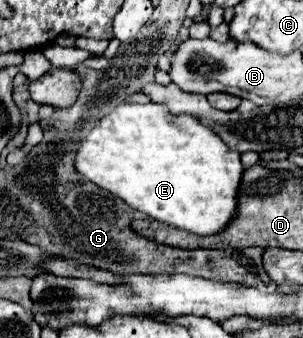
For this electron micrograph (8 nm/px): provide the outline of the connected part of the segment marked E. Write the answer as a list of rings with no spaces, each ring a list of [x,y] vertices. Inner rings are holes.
[[[122,103],[96,121],[78,145],[74,167],[84,179],[120,197],[132,209],[196,235],[218,233],[232,219],[232,213],[236,213],[236,189],[244,171],[240,153],[232,153],[212,129],[200,125],[194,117],[172,115],[158,103]]]

